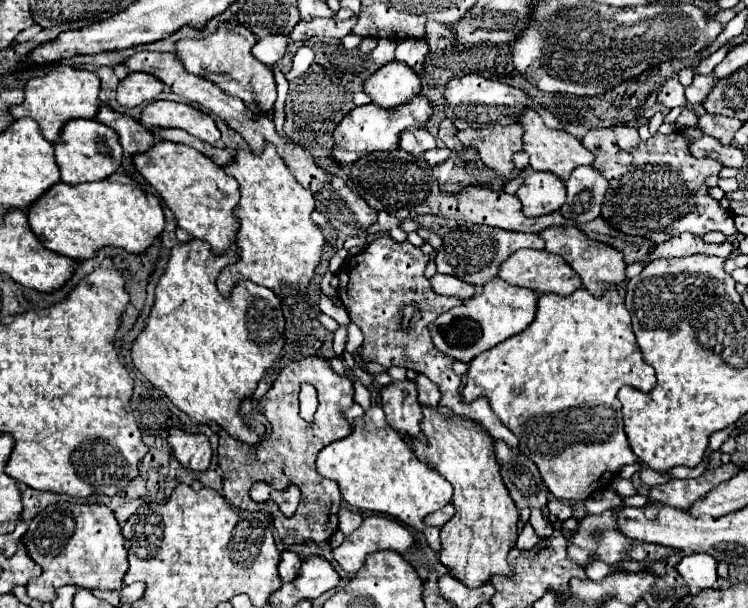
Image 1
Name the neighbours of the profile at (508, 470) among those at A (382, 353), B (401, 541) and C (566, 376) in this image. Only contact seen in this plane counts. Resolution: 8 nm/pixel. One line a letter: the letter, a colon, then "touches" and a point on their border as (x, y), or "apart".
A: touches (507, 444)
B: apart
C: touches (537, 467)

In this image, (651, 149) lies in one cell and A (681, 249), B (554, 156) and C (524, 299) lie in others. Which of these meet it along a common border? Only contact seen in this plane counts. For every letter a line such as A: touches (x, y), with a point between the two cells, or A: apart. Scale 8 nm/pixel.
A: touches (677, 235)
B: touches (589, 150)
C: apart

